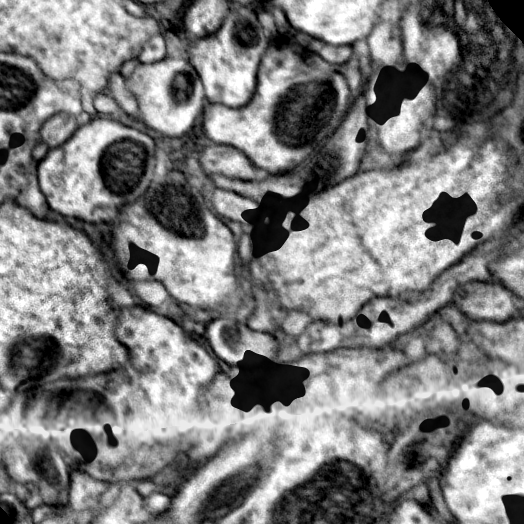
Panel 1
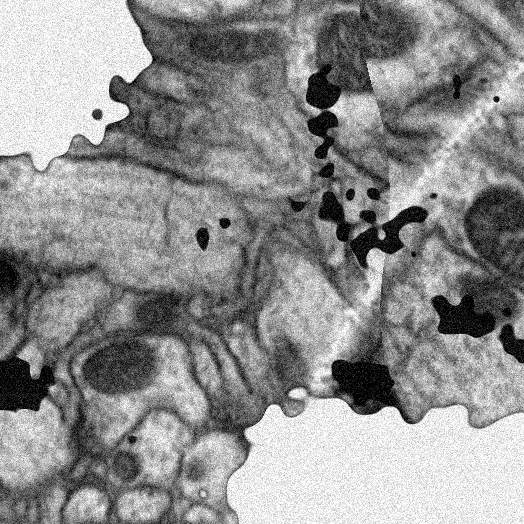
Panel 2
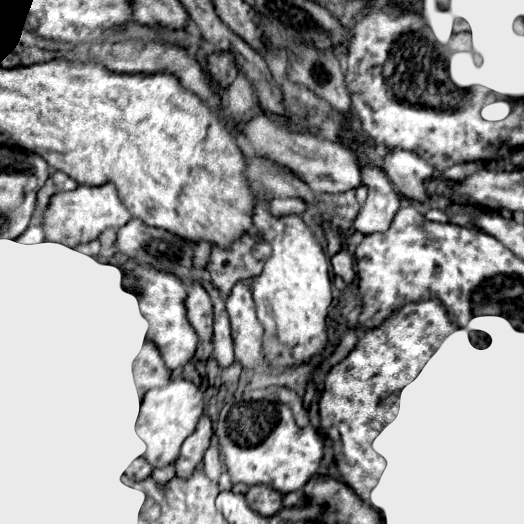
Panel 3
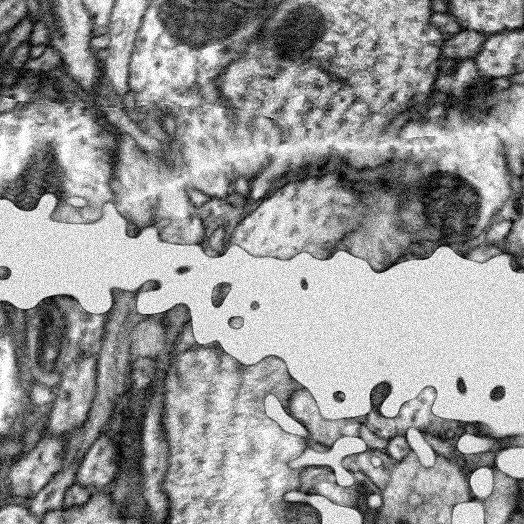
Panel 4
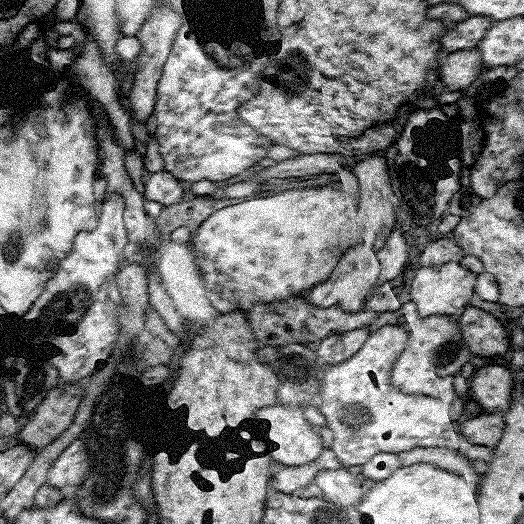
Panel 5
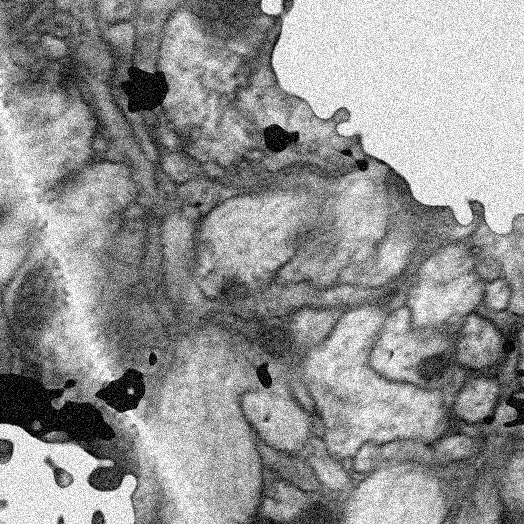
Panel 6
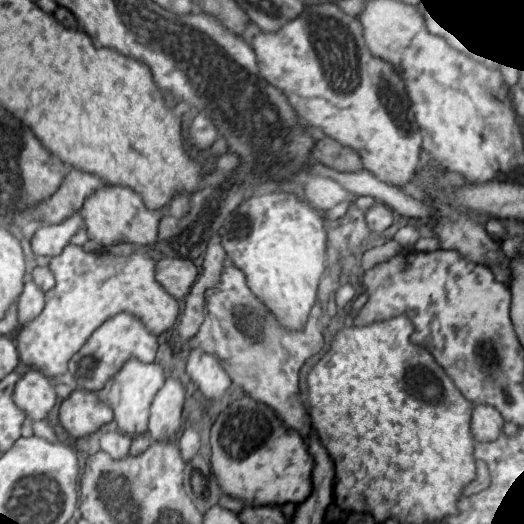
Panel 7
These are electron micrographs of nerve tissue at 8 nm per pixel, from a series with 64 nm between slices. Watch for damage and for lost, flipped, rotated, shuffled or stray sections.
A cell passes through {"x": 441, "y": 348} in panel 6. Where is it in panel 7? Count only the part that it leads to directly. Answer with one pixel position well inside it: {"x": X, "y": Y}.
{"x": 104, "y": 353}

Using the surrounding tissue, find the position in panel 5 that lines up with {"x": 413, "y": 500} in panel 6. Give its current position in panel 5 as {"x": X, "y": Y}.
{"x": 440, "y": 508}

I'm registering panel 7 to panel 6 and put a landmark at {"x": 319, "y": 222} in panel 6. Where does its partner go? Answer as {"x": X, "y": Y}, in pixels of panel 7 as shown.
{"x": 269, "y": 332}

